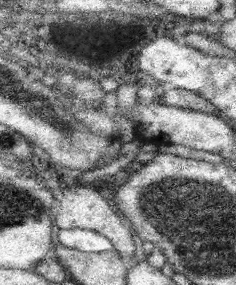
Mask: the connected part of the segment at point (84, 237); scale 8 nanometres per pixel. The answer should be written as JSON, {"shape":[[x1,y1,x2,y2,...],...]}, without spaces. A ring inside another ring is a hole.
{"shape":[[58,229,56,240,70,249,102,253,114,249,113,243,100,233,86,229]]}

